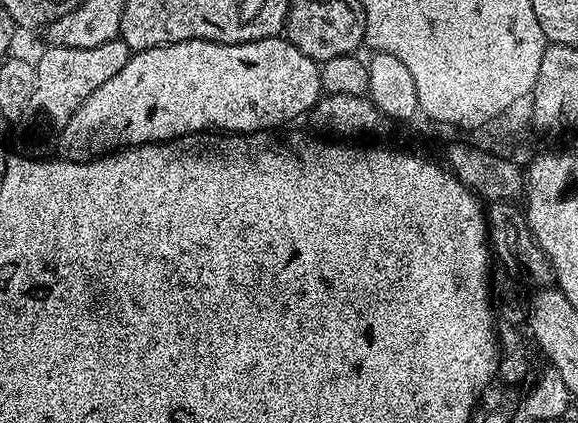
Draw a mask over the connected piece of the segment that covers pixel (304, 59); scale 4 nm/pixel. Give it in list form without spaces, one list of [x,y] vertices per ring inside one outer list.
[[[283,36],[266,38],[256,42],[238,42],[232,46],[226,46],[224,42],[189,40],[188,42],[178,42],[177,44],[169,44],[161,48],[140,50],[132,53],[130,60],[125,64],[125,68],[121,68],[121,72],[117,72],[117,76],[112,76],[111,79],[105,80],[105,84],[101,84],[101,88],[97,88],[97,92],[92,92],[89,95],[89,100],[85,100],[85,104],[81,104],[81,108],[77,108],[77,112],[73,112],[72,118],[69,119],[69,124],[65,124],[65,132],[59,134],[57,143],[58,157],[69,162],[90,162],[92,158],[119,152],[124,148],[162,144],[171,141],[173,138],[184,138],[187,134],[202,134],[204,132],[253,134],[256,132],[274,131],[276,128],[279,128],[275,126],[283,126],[286,122],[291,122],[294,118],[301,117],[302,114],[304,117],[314,108],[315,103],[319,101],[323,94],[319,68],[320,63],[315,62],[309,56],[305,56],[305,52],[298,50],[292,42],[287,41],[286,37]]]

